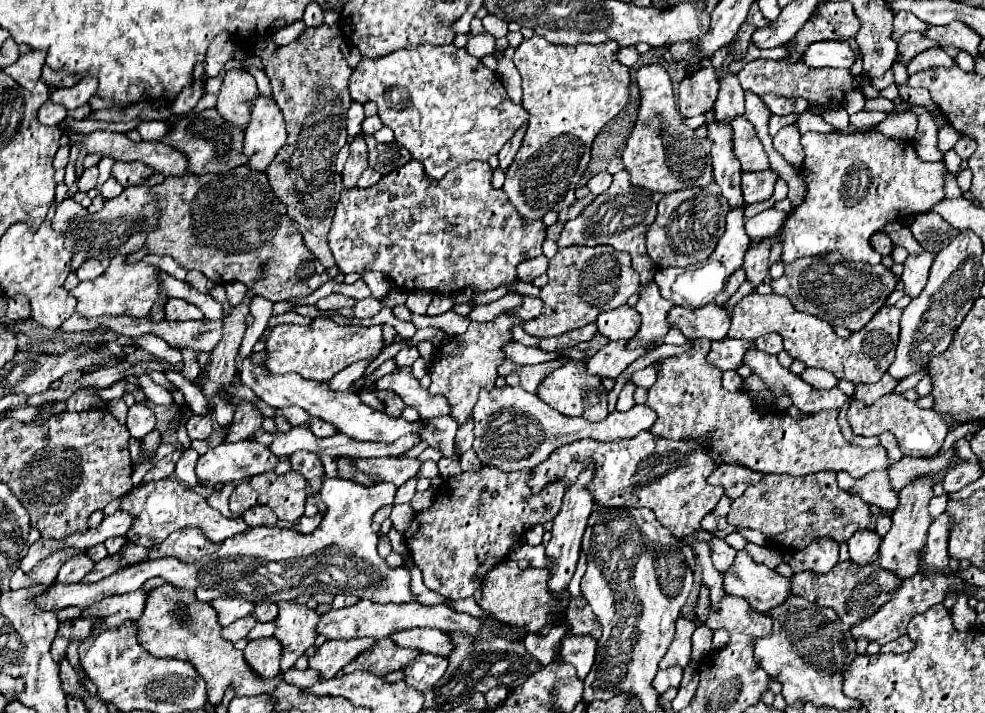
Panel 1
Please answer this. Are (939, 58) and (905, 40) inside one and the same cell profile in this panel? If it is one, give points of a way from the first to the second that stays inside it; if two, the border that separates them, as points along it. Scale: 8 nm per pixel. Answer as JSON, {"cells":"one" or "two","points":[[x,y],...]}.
{"cells":"two","points":[[906,66],[909,64],[909,61],[911,61],[913,57],[919,55],[919,53],[922,53],[924,50],[930,49],[931,47],[937,46]]}

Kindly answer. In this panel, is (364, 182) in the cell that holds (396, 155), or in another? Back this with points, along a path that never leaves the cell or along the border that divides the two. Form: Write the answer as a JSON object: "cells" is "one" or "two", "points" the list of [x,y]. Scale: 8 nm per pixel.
{"cells":"two","points":[[368,167],[373,167],[373,169],[375,169],[375,171],[378,171],[382,176]]}

